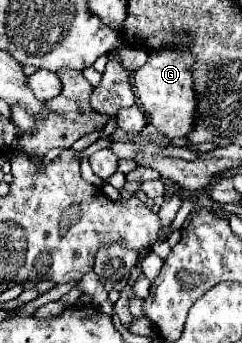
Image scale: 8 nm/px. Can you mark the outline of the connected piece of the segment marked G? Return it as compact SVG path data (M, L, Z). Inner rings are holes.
M159 51L155 53L155 59L151 57L147 65L133 71L139 103L149 115L151 125L155 125L157 131L169 139L185 137L193 127L195 95L193 95L191 65L193 65L193 57L189 53L183 55L177 51Z

